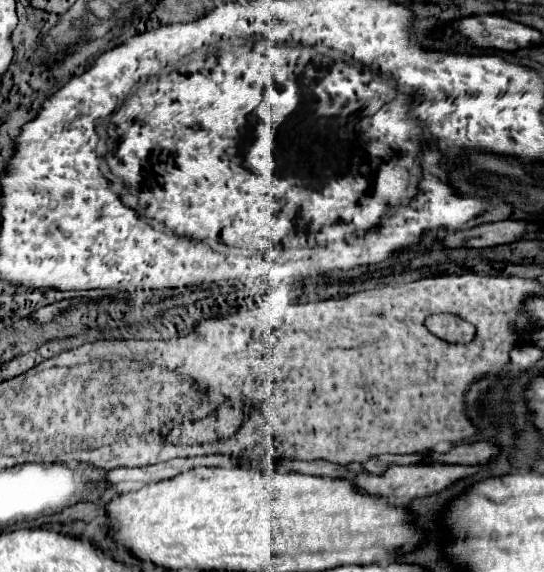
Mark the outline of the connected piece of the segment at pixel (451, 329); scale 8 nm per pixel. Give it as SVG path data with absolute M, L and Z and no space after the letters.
M451 313L427 317L427 329L449 343L469 343L475 337L475 327Z

